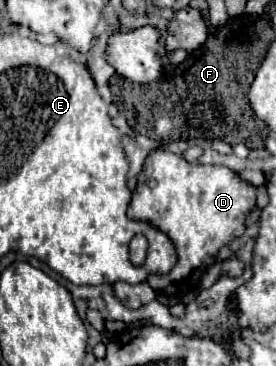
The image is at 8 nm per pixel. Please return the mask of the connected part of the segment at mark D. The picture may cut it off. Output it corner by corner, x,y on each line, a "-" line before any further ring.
154,150
148,154
138,176
136,190
128,206
128,218
148,222
164,232
174,248
178,262
164,278
148,278
148,284
166,296
182,296
200,286
200,276
216,262
218,250
234,236
244,234
244,220
256,204
256,188
242,182
236,172
224,166
190,164
184,158

